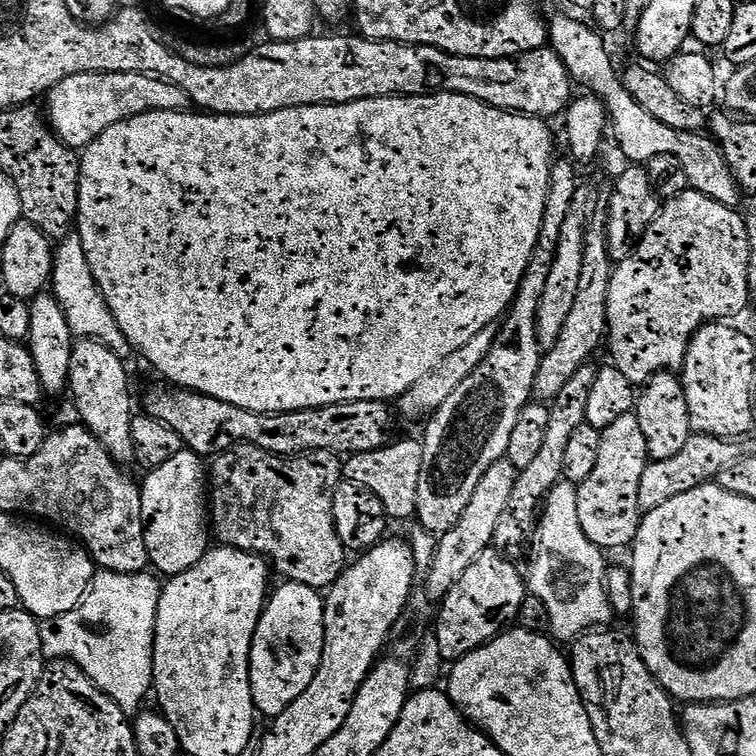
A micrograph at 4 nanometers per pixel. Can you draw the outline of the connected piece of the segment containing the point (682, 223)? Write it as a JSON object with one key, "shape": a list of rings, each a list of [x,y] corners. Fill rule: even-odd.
{"shape":[[[691,190],[671,201],[670,208],[673,208],[673,212],[668,216],[668,224],[659,225],[660,233],[658,228],[655,235],[639,249],[638,254],[633,255],[630,260],[623,261],[613,271],[608,304],[616,304],[614,318],[620,312],[620,304],[626,304],[630,316],[638,318],[638,322],[642,324],[646,322],[644,318],[648,318],[648,314],[654,316],[658,314],[664,320],[660,322],[662,330],[670,328],[672,332],[678,330],[678,320],[684,318],[682,334],[684,341],[690,344],[692,337],[705,325],[726,322],[726,314],[736,318],[745,311],[742,300],[738,300],[738,304],[734,306],[728,306],[728,294],[732,292],[734,298],[750,298],[750,288],[748,288],[750,269],[746,267],[746,262],[754,262],[754,253],[750,250],[745,217],[739,216],[736,208],[727,208],[714,202],[706,194]]]}

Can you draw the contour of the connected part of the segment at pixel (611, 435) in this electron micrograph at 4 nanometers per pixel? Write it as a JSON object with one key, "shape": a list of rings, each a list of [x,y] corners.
{"shape":[[[635,415],[624,416],[614,426],[603,429],[596,469],[588,480],[579,485],[576,498],[582,530],[586,530],[586,538],[601,550],[627,549],[641,535],[640,487],[650,467],[648,455],[650,449],[644,425]]]}

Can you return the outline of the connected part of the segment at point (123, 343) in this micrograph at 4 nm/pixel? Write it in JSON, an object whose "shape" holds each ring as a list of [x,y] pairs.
{"shape":[[[69,242],[61,243],[58,248],[62,254],[57,257],[57,266],[53,273],[54,289],[56,288],[55,303],[63,309],[73,337],[85,336],[85,341],[105,344],[110,350],[114,350],[114,354],[118,354],[118,358],[122,358],[125,362],[131,361],[131,356],[134,356],[133,346],[120,329],[106,298],[100,293],[83,243]]]}

